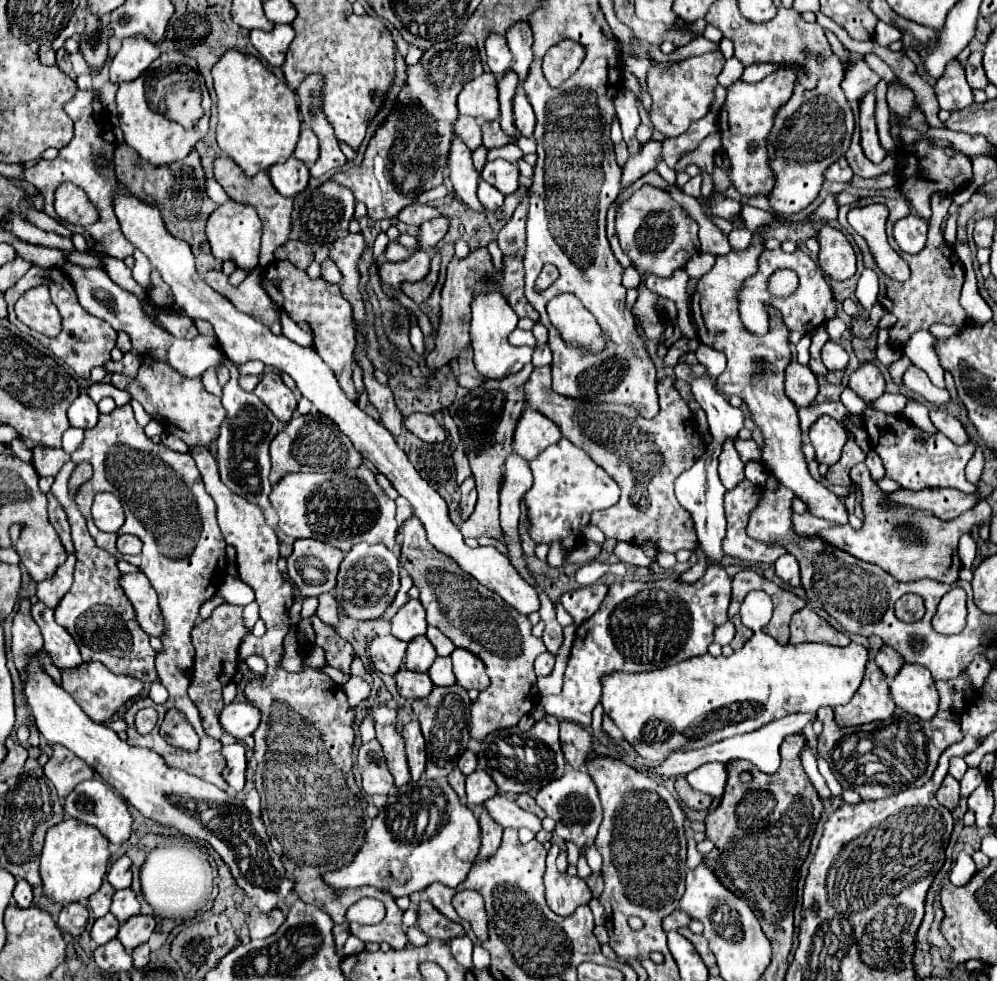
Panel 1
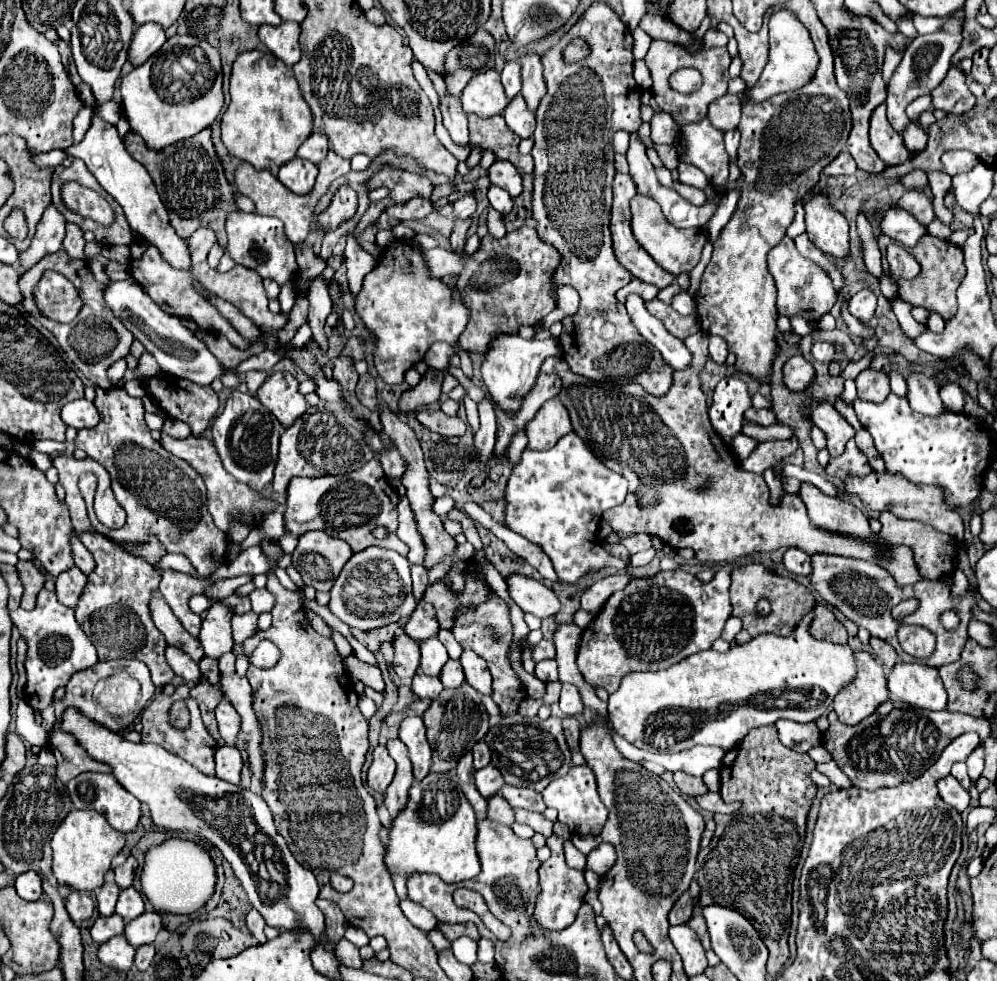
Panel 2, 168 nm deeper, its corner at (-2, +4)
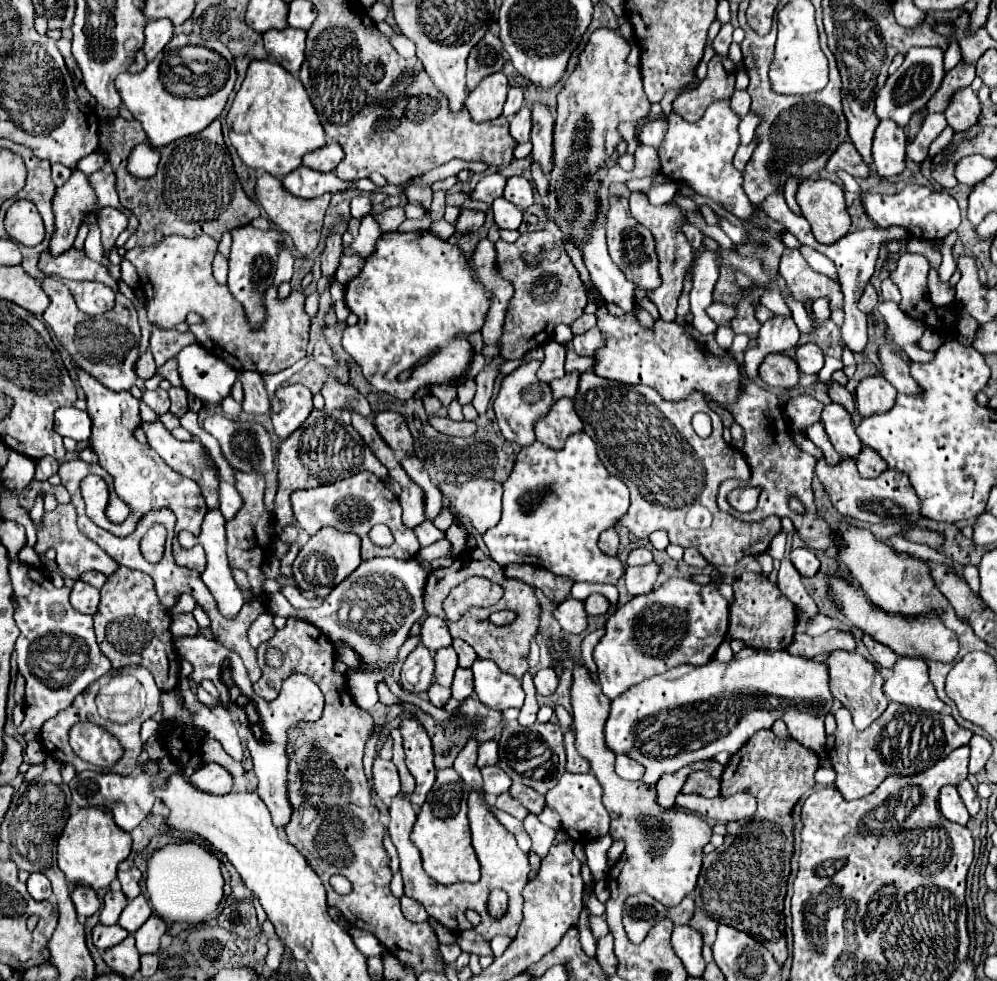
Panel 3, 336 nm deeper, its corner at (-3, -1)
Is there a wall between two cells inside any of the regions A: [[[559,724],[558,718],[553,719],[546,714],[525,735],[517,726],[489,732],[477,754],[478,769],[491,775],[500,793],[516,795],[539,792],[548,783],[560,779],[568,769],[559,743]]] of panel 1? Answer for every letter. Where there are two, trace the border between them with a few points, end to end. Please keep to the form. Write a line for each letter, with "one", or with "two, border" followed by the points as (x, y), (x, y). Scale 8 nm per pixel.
A: one

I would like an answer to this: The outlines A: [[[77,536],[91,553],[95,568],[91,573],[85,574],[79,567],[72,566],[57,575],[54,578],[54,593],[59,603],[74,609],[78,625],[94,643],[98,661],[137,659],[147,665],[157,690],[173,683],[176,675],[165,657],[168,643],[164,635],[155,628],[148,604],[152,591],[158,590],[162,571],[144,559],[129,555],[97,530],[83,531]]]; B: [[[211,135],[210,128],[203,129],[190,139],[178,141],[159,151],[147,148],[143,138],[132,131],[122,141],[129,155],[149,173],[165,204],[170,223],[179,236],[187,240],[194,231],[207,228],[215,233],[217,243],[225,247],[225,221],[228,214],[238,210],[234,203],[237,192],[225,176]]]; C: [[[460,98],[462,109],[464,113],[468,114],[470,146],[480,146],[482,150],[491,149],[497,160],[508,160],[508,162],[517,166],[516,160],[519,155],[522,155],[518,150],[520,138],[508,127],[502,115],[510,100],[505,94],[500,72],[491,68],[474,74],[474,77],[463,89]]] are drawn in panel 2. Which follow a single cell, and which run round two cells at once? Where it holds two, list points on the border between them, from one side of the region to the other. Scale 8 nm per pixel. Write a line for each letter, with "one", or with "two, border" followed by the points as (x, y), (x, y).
A: two, border (86, 574), (85, 584), (81, 589), (74, 608)
B: one
C: two, border (468, 114), (477, 114), (482, 118), (498, 113), (501, 114)

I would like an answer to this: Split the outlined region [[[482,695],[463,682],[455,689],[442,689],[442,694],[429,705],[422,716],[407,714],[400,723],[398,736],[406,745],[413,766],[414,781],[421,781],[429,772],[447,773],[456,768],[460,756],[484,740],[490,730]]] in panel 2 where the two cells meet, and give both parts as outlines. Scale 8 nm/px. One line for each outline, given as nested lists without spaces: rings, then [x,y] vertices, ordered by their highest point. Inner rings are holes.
[[[463,682],[455,689],[442,689],[442,694],[422,713],[426,728],[426,739],[431,747],[432,764],[430,772],[447,773],[456,768],[460,756],[472,752],[472,747],[484,740],[490,730],[487,713],[482,705],[482,695]]]
[[[407,714],[400,723],[399,739],[406,745],[413,766],[414,781],[421,781],[430,772],[431,747],[426,739],[426,728],[422,716]]]

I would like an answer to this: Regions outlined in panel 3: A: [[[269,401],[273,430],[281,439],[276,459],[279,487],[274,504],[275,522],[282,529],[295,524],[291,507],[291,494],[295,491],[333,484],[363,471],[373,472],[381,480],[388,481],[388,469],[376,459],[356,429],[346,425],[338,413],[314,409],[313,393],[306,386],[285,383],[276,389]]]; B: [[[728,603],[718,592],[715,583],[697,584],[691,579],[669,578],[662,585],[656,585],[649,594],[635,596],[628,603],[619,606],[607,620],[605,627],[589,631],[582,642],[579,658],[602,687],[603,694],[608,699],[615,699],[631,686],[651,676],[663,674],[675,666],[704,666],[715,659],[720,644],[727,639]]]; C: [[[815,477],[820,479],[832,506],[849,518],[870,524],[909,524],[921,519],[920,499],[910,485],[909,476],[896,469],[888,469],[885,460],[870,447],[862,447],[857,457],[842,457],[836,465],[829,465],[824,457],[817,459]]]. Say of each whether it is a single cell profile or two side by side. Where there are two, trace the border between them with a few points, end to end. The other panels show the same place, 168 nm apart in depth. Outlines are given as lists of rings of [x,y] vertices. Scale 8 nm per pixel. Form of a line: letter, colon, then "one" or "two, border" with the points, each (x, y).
A: two, border (314, 410), (297, 429), (281, 441)
B: two, border (605, 626), (605, 633), (594, 646), (592, 652), (597, 680)
C: two, border (856, 457), (856, 469), (864, 477), (874, 477), (887, 469)

